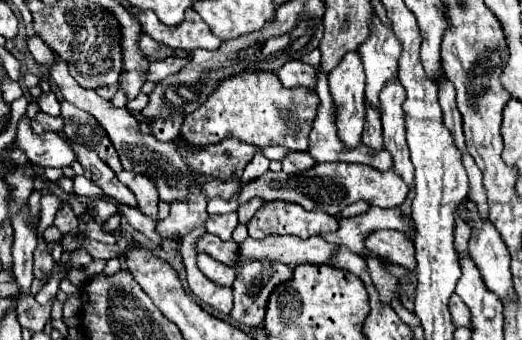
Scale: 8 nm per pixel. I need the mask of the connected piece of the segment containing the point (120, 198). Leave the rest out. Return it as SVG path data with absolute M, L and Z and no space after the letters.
M72 144L72 146L78 154L78 162L92 174L92 180L104 190L106 196L110 196L118 204L138 208L138 202L136 202L132 190L126 188L122 182L118 182L116 174L110 170L110 166L106 166L106 162L102 162L98 158L98 154L94 154L92 150L86 150L84 146L78 146L78 144Z

